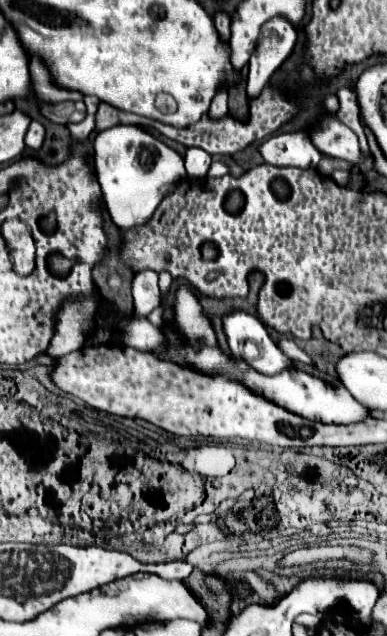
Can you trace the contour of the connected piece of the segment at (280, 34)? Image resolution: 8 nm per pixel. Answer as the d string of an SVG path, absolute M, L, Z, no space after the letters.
M286 18L268 20L256 42L256 50L250 58L250 74L248 74L248 98L256 98L262 88L268 84L270 76L282 66L282 62L292 54L298 32Z

